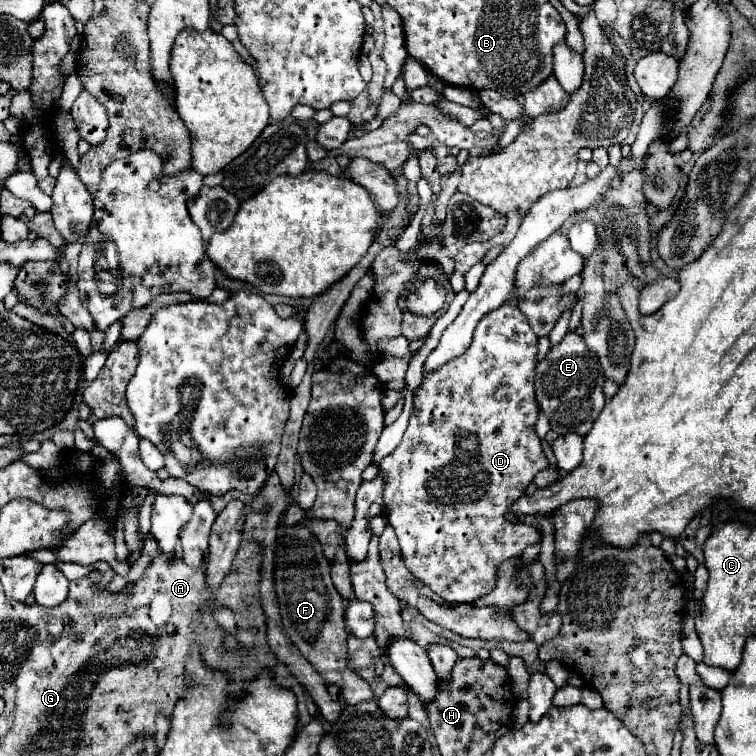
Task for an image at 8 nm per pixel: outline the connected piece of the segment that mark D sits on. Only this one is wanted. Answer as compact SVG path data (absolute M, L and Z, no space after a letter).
M503 304L487 314L463 356L425 374L415 392L409 426L401 444L381 460L381 474L385 478L383 512L399 538L403 562L413 576L447 602L471 604L489 594L495 586L497 566L541 540L533 526L505 520L507 508L525 492L535 474L549 466L533 428L539 412L533 392L535 354L537 336L517 306Z

